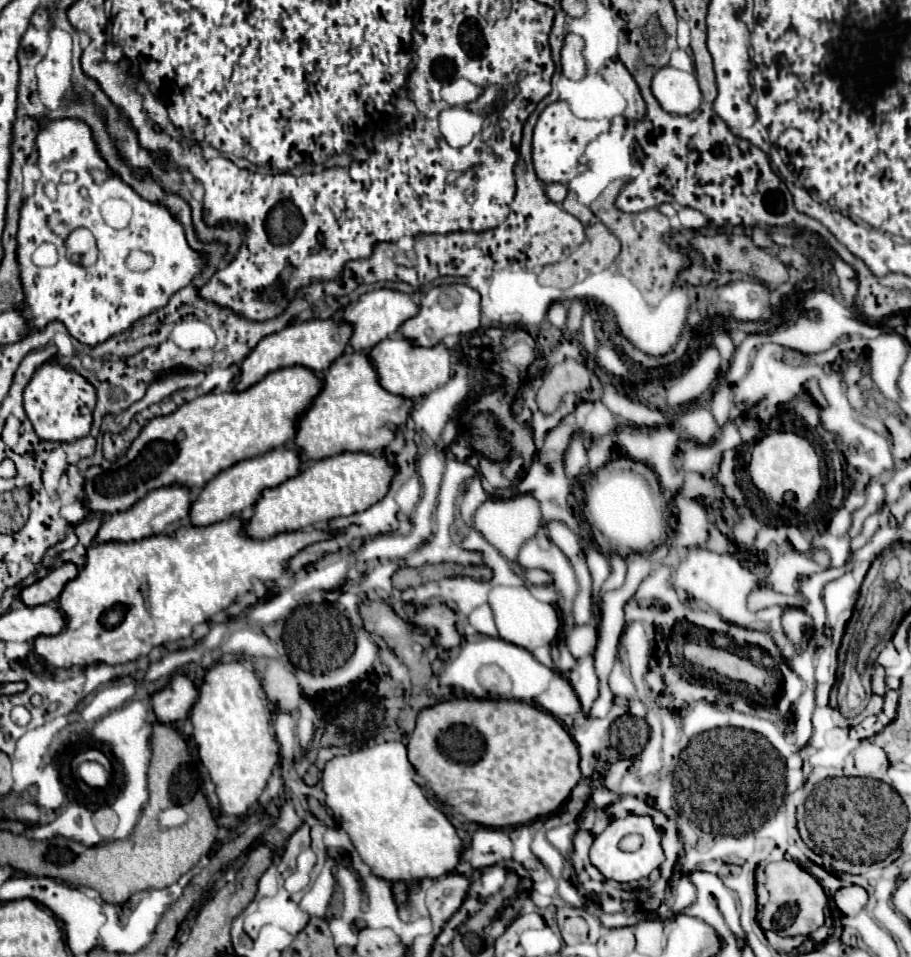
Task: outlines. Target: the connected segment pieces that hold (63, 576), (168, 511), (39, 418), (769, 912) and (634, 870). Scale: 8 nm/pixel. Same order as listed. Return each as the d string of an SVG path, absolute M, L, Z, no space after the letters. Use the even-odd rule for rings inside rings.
M62 564L54 570L48 572L48 576L44 576L42 580L34 582L32 586L24 588L20 592L20 602L24 606L40 606L40 604L48 604L52 600L56 600L62 592L62 588L76 576L76 568L74 564Z
M168 486L168 488L158 488L150 492L150 496L144 496L134 504L134 508L126 512L112 514L108 522L104 522L96 534L96 542L106 544L106 542L136 542L148 536L158 536L164 534L172 524L186 520L188 518L188 508L190 508L190 494L188 488L184 486Z
M58 360L44 362L24 388L24 410L42 440L72 442L88 436L92 426L92 410L96 406L96 388L76 370L62 366Z
M786 858L780 862L770 862L766 866L766 878L770 900L762 908L762 930L774 930L780 936L810 936L816 928L824 924L824 908L828 898L820 882L810 872L806 872L798 862Z
M628 814L626 818L620 820L612 820L606 830L596 836L592 848L590 848L590 862L608 878L608 880L616 880L616 882L638 882L646 876L650 876L650 872L654 868L658 868L664 862L664 852L662 852L662 844L660 844L660 832L656 830L654 822L650 816L636 816L636 814ZM638 832L644 836L644 844L636 850L636 852L622 852L618 842L626 836Z

